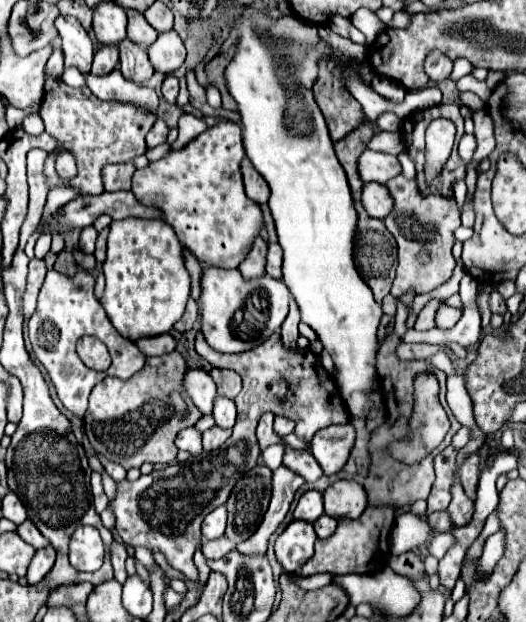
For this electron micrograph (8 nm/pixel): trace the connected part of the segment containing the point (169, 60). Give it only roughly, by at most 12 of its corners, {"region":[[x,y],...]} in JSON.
{"region":[[173,29],[149,47],[153,69],[163,75],[185,61],[185,45]]}

